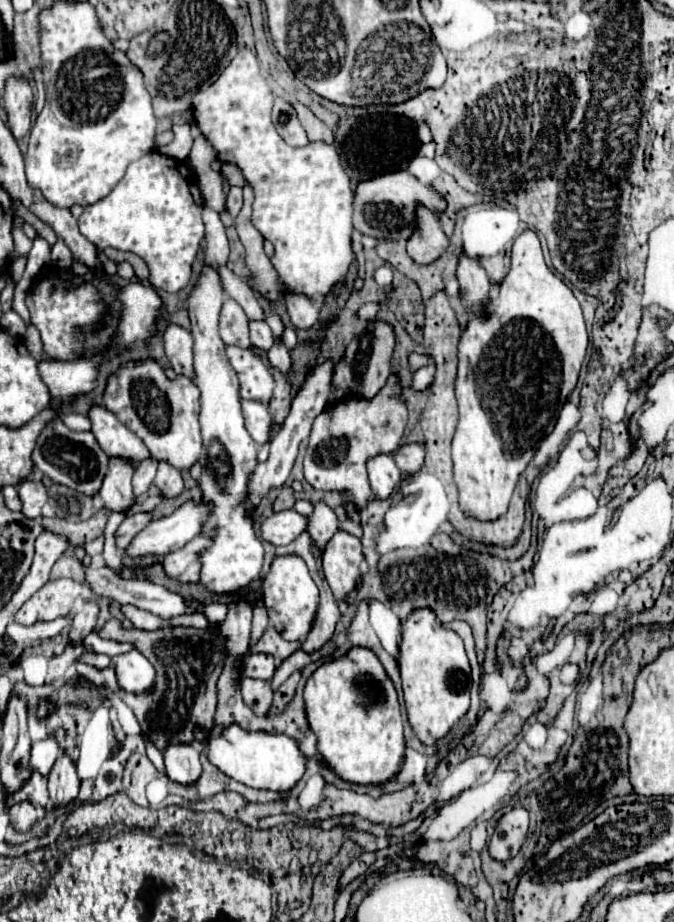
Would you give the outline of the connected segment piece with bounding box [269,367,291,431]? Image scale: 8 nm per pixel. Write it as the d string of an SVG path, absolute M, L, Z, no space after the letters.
M271 367L271 373L273 373L273 377L275 377L275 391L273 391L273 399L271 399L269 411L271 411L273 421L275 421L273 429L277 431L277 429L279 429L279 423L281 423L281 421L287 417L287 413L289 413L289 407L291 407L291 393L289 393L287 379L285 379L279 371L275 371L273 367Z

